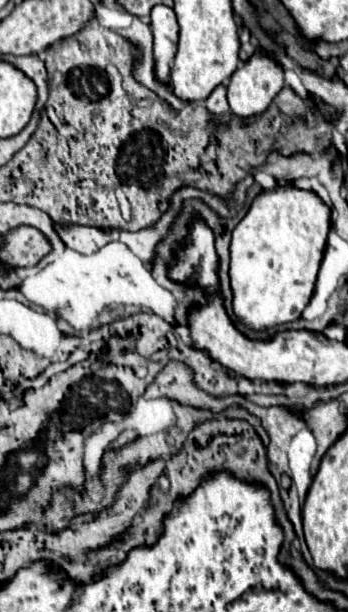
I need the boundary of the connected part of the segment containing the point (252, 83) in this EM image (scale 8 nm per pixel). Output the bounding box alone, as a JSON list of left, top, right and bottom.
[227,52,283,122]

